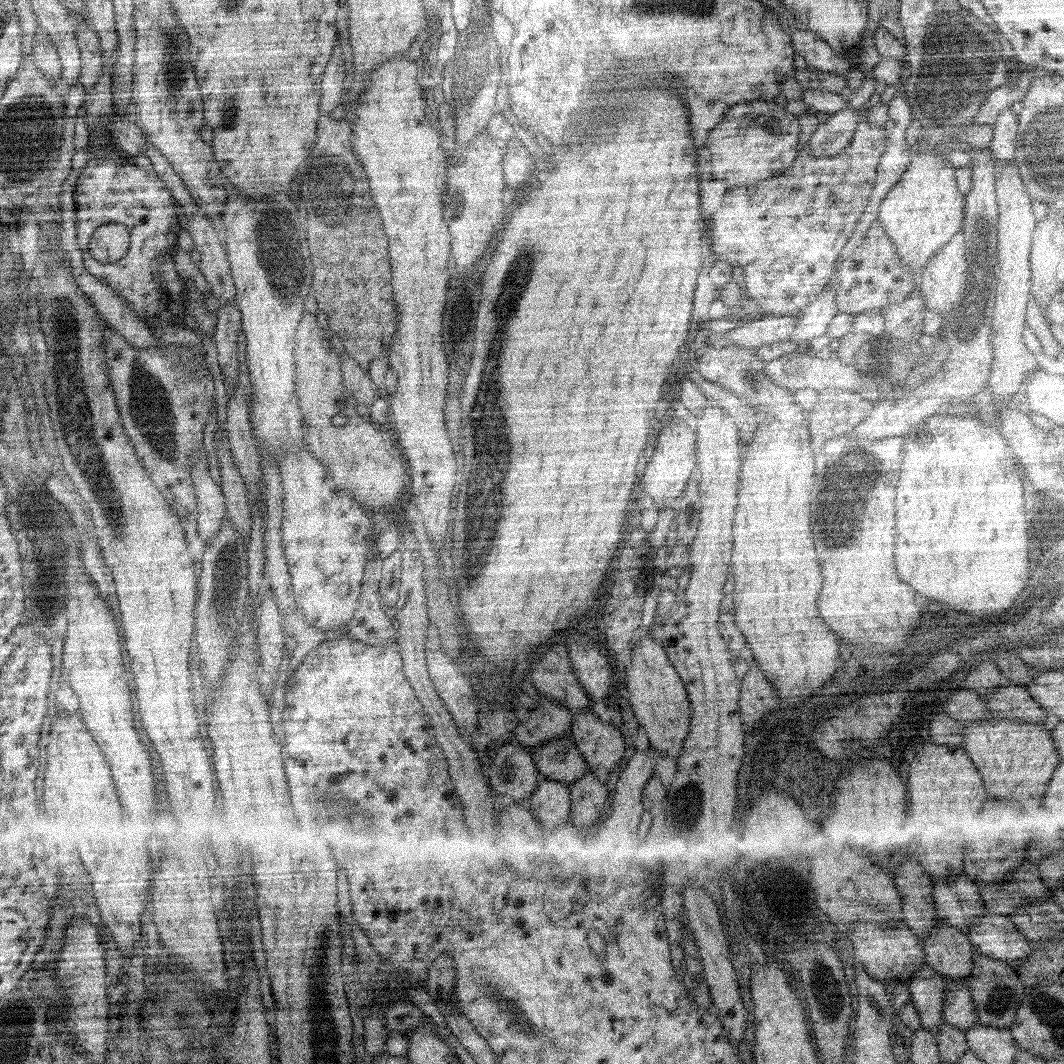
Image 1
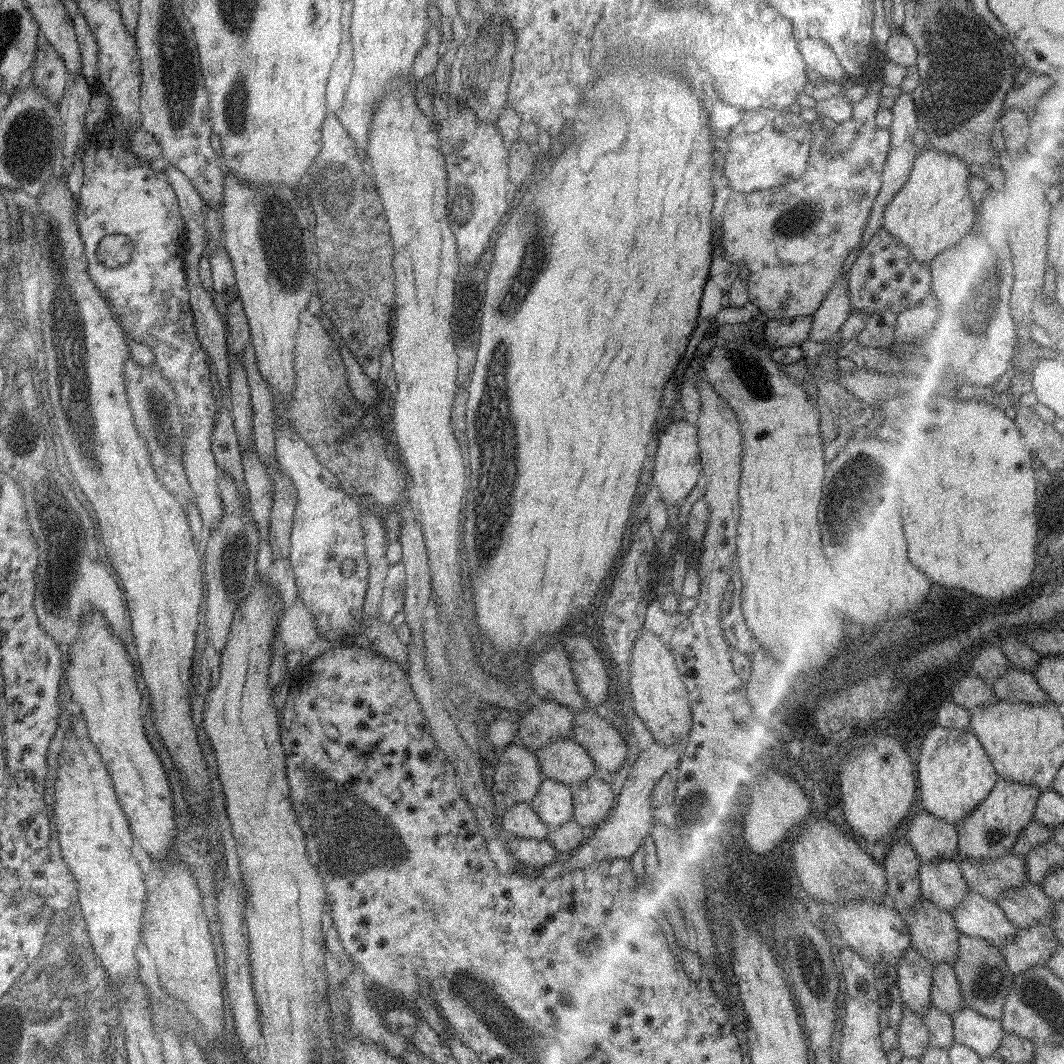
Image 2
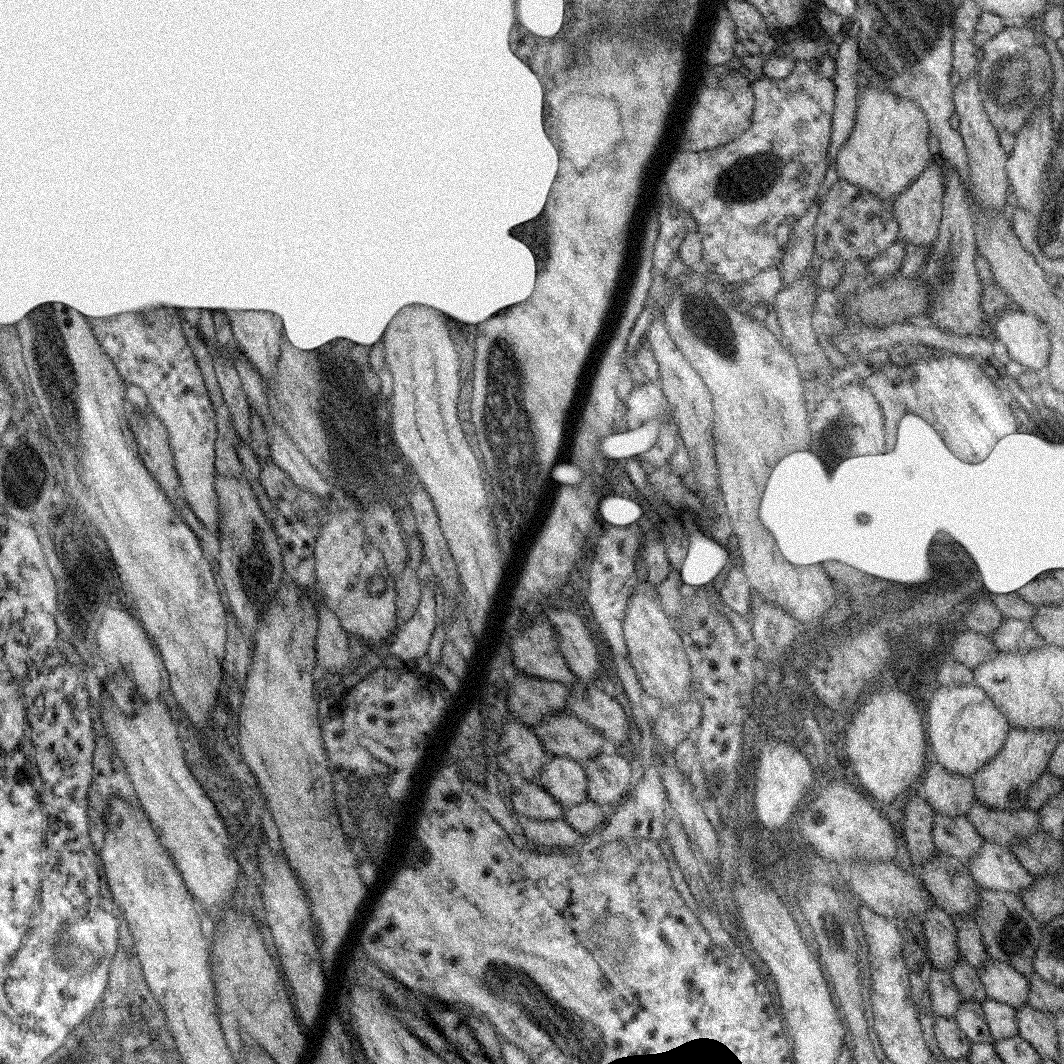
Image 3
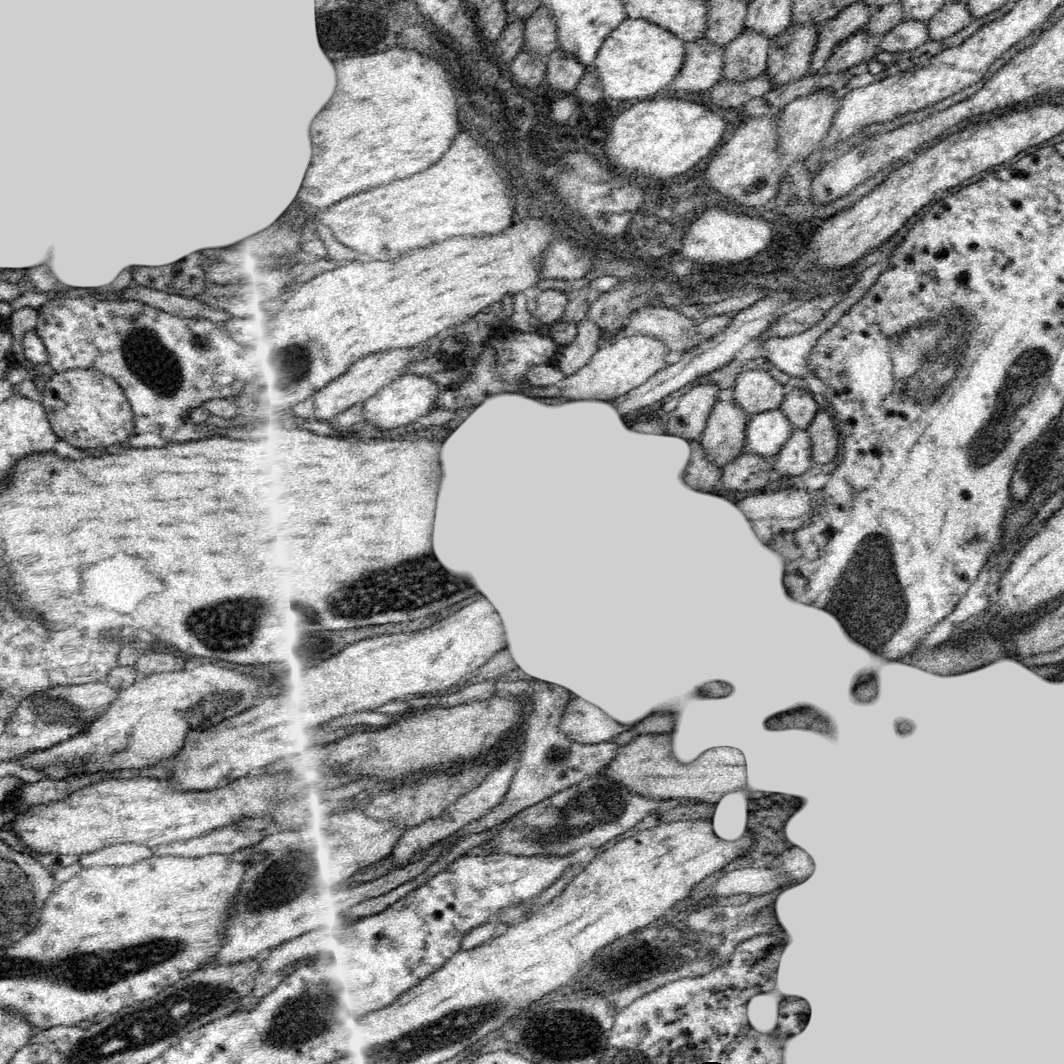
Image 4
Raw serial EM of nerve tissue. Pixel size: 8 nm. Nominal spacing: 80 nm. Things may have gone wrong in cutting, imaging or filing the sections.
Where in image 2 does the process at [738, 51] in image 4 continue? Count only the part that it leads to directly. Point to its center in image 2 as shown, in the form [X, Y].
[942, 882]

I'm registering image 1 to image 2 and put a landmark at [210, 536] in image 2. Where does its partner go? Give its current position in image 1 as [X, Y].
[205, 529]

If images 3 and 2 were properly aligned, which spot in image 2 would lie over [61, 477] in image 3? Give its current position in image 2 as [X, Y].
[60, 437]

